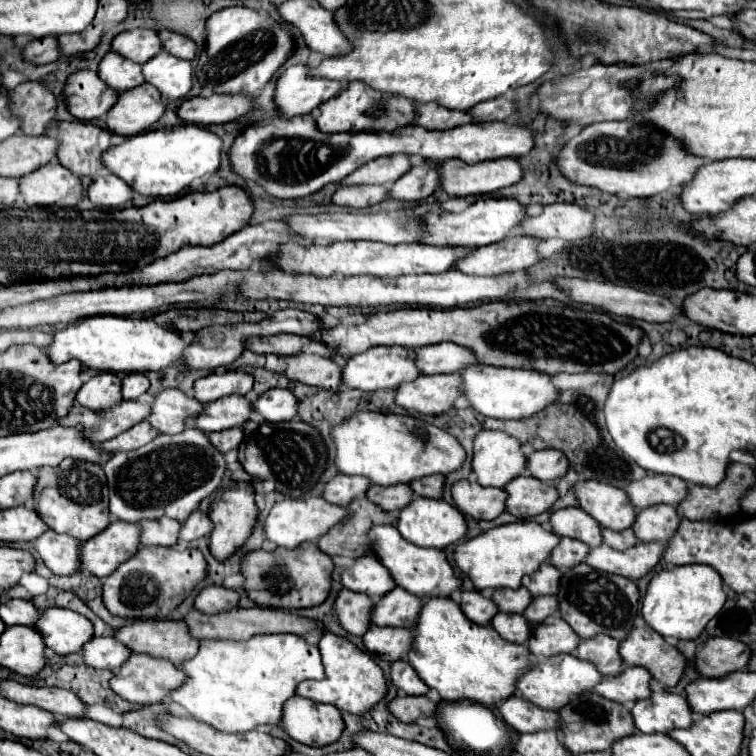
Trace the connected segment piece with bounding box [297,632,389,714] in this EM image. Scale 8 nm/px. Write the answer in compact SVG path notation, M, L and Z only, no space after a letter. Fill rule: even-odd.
M331 632L323 634L319 640L319 650L323 656L323 666L325 666L325 680L305 680L297 686L297 694L303 698L309 698L313 702L323 702L323 704L333 704L341 712L349 714L363 714L367 708L373 708L377 702L381 702L387 696L387 682L383 676L383 670L379 664L373 660L371 654L363 652L357 648L353 642L347 638L335 636Z

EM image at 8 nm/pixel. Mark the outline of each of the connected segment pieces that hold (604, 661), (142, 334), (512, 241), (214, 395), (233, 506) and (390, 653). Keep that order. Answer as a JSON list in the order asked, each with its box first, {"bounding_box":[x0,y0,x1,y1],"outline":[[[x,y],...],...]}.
[{"bounding_box":[577,634,625,676],"outline":[[[599,634],[591,640],[583,640],[577,648],[577,656],[595,664],[603,676],[615,676],[625,670],[625,664],[619,656],[619,642],[609,638],[607,634]]]},{"bounding_box":[45,316,195,372],"outline":[[[91,316],[69,324],[55,332],[55,340],[45,348],[45,354],[55,364],[63,364],[71,358],[81,360],[83,366],[103,372],[147,372],[179,366],[183,350],[191,344],[195,332],[177,332],[175,328],[159,326],[151,318],[123,318],[123,316]]]},{"bounding_box":[453,234,539,276],"outline":[[[511,234],[497,244],[473,248],[473,256],[457,260],[453,270],[461,270],[471,276],[499,276],[501,272],[525,270],[539,262],[537,256],[539,240]]]},{"bounding_box":[195,370,253,404],"outline":[[[227,370],[227,372],[217,372],[209,374],[205,378],[199,378],[195,382],[195,398],[203,404],[219,400],[229,394],[247,394],[253,388],[253,376],[247,372],[237,372],[237,370]]]},{"bounding_box":[209,482,259,562],"outline":[[[235,482],[233,486],[219,490],[217,500],[213,502],[211,512],[209,512],[209,518],[215,524],[215,528],[211,532],[211,542],[209,542],[213,558],[223,562],[229,556],[233,556],[247,542],[247,538],[253,534],[257,516],[259,516],[259,508],[255,504],[255,490],[249,482]]]},{"bounding_box":[363,626,413,662],"outline":[[[371,626],[363,636],[365,648],[387,662],[397,662],[405,658],[409,644],[413,644],[413,632],[405,628],[381,628]]]}]

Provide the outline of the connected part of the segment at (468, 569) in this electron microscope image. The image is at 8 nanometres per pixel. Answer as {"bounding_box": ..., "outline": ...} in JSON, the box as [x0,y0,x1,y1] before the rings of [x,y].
{"bounding_box":[455,520,559,590],"outline":[[[525,520],[515,524],[503,524],[491,528],[477,538],[461,542],[455,550],[455,564],[465,572],[477,590],[483,588],[513,588],[521,586],[521,578],[537,572],[537,568],[549,558],[549,552],[559,544],[559,536],[543,528],[543,524]]]}

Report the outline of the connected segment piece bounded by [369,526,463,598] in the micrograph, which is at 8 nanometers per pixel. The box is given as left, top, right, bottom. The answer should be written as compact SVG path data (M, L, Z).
M373 526L369 530L369 538L373 540L373 550L375 550L377 558L381 560L383 566L387 566L387 570L395 578L397 586L405 588L407 592L411 592L419 598L425 598L425 596L451 596L451 592L457 590L463 584L463 580L459 576L455 576L455 570L449 564L443 550L421 548L421 546L409 544L403 536L399 536L395 526Z

